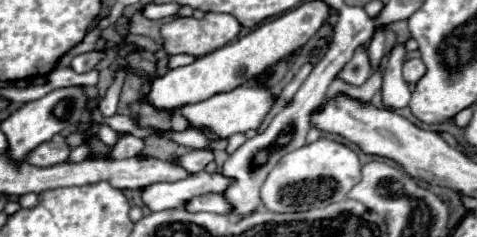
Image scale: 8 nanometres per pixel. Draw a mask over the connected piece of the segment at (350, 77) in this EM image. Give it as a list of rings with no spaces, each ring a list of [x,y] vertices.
[[[360,46],[354,54],[354,58],[344,66],[342,74],[338,74],[338,78],[342,78],[344,82],[352,84],[352,86],[362,86],[368,76],[372,74],[370,70],[370,60],[368,60],[368,52],[364,50],[364,46]]]

